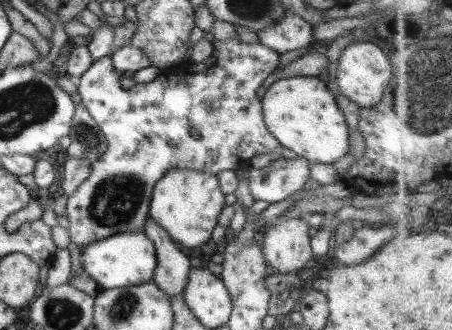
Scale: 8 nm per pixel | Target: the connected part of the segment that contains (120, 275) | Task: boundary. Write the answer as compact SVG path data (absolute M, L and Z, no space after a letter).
M143 232L116 233L103 239L83 245L79 259L81 268L101 290L123 288L127 285L141 285L151 282L155 269L155 249Z

